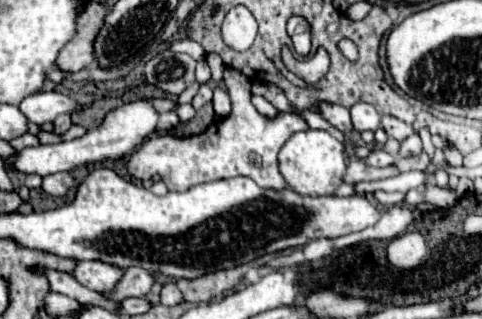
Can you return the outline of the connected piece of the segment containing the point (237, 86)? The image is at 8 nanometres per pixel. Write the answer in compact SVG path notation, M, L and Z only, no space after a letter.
M224 68L224 84L232 98L230 116L214 122L206 132L188 138L174 136L154 136L144 142L128 160L128 172L138 180L150 180L158 174L170 192L186 192L192 186L210 180L222 180L232 176L248 176L256 180L262 188L282 190L288 188L286 180L278 170L278 150L294 134L310 128L306 120L296 112L280 112L276 118L262 116L250 102L252 82L234 72L234 68Z

